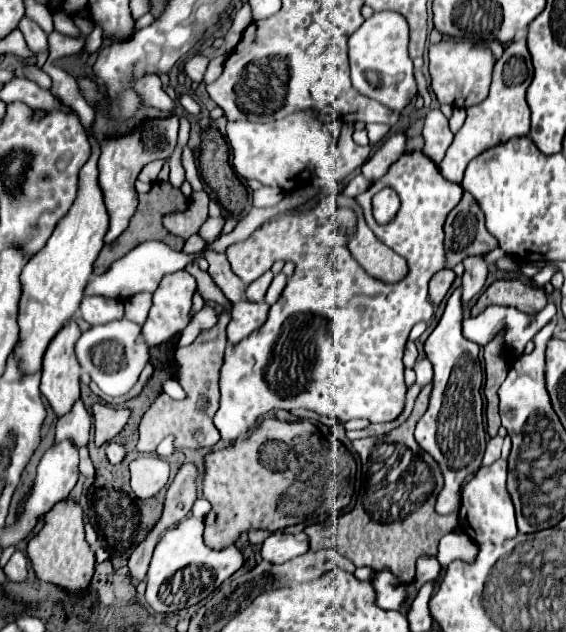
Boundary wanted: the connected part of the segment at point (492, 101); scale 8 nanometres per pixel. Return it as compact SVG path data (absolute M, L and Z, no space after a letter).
M526 41L524 45L516 43L516 45L510 45L506 49L508 55L504 55L496 67L494 67L494 77L492 77L492 85L490 85L490 95L480 103L480 105L474 105L474 107L468 107L466 113L466 123L462 125L462 129L454 135L454 141L452 145L448 147L448 153L446 157L442 159L440 163L440 173L448 179L448 181L454 181L454 183L460 183L462 181L462 175L468 167L468 163L480 155L484 149L490 149L498 143L504 143L512 137L522 137L522 135L528 135L530 131L530 107L526 103L526 91L530 87L530 71L528 71L528 65L524 63L522 57L526 55L516 55L520 51L526 51Z

